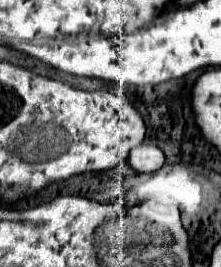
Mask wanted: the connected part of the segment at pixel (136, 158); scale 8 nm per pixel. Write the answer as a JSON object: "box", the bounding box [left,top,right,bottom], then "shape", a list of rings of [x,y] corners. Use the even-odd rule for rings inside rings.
{"box":[129,146,165,172],"shape":[[[137,146],[129,154],[129,166],[137,172],[155,172],[163,166],[165,156],[157,146]]]}

